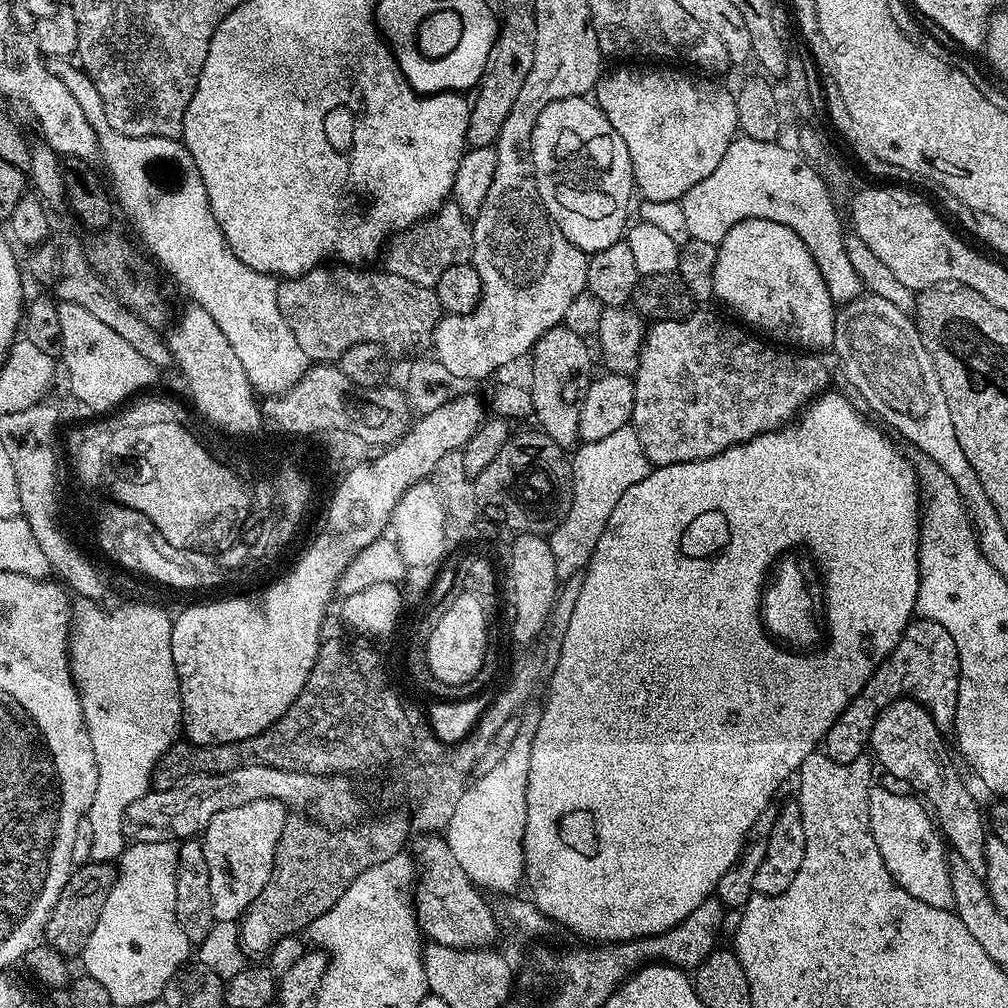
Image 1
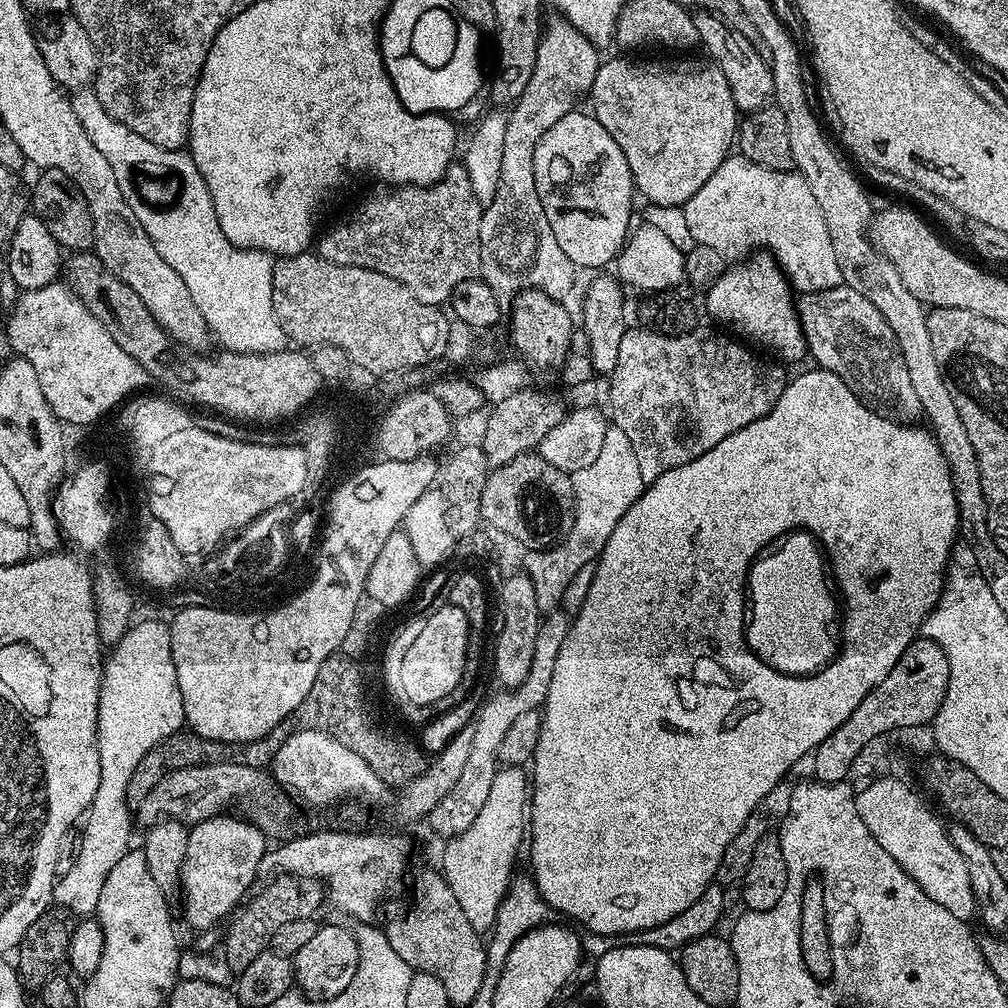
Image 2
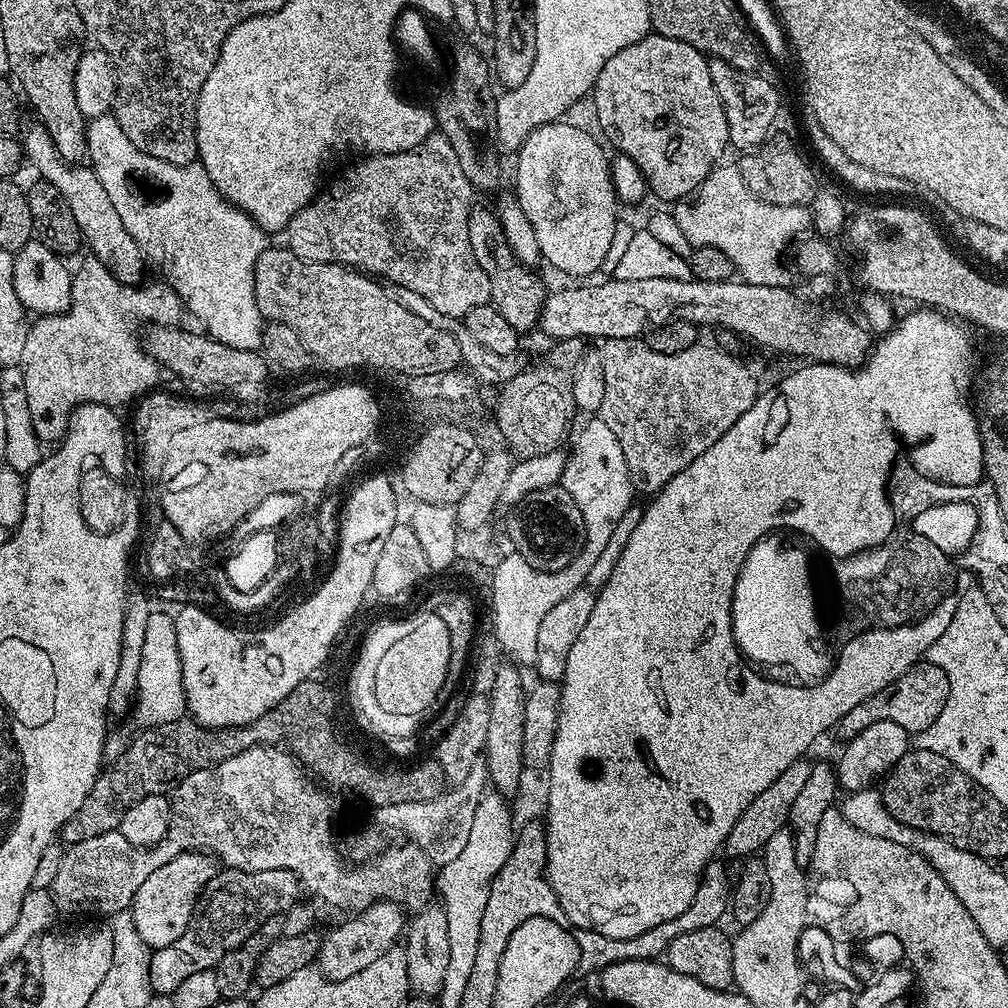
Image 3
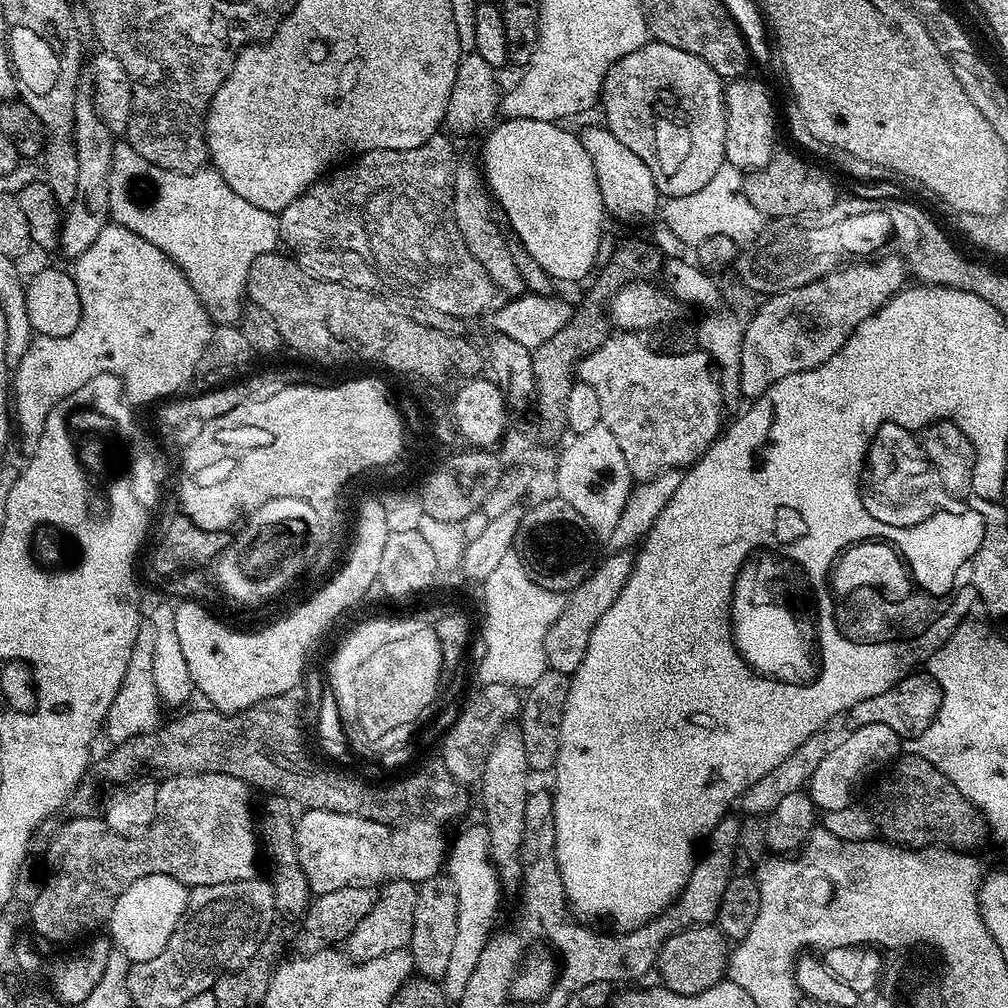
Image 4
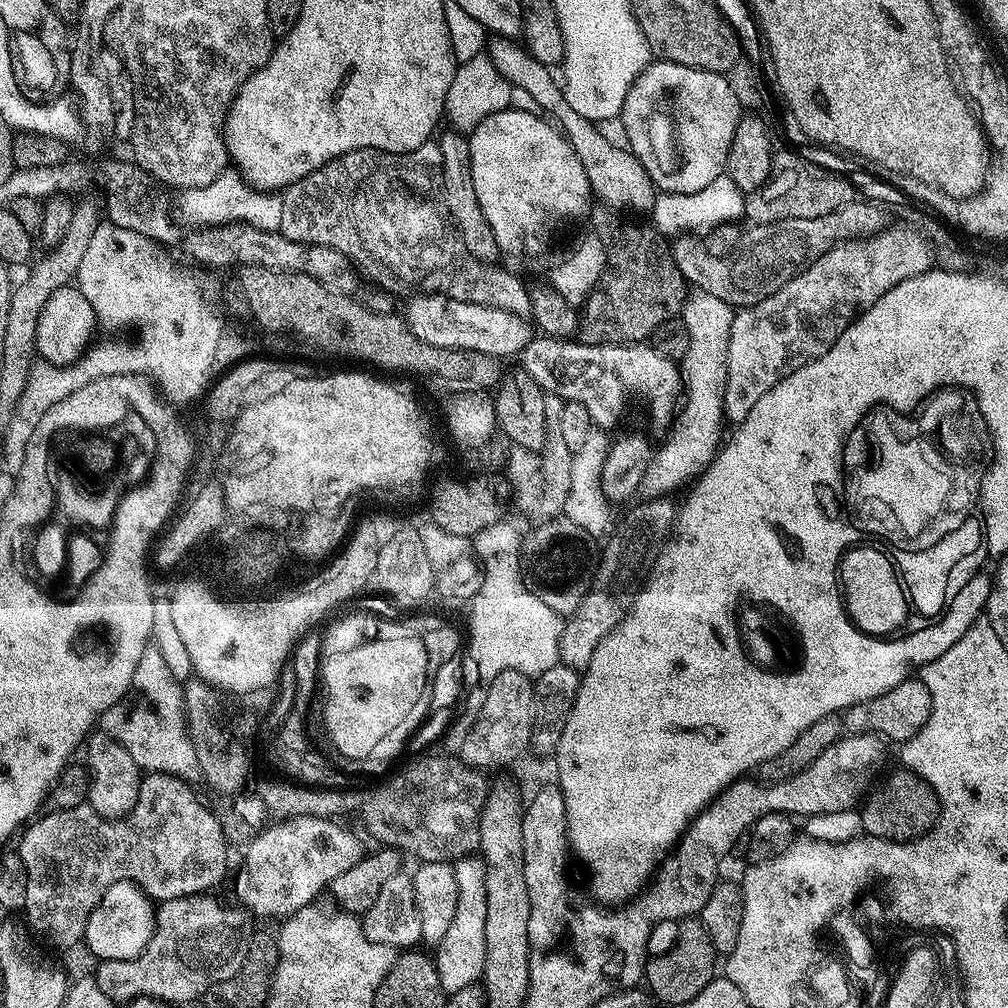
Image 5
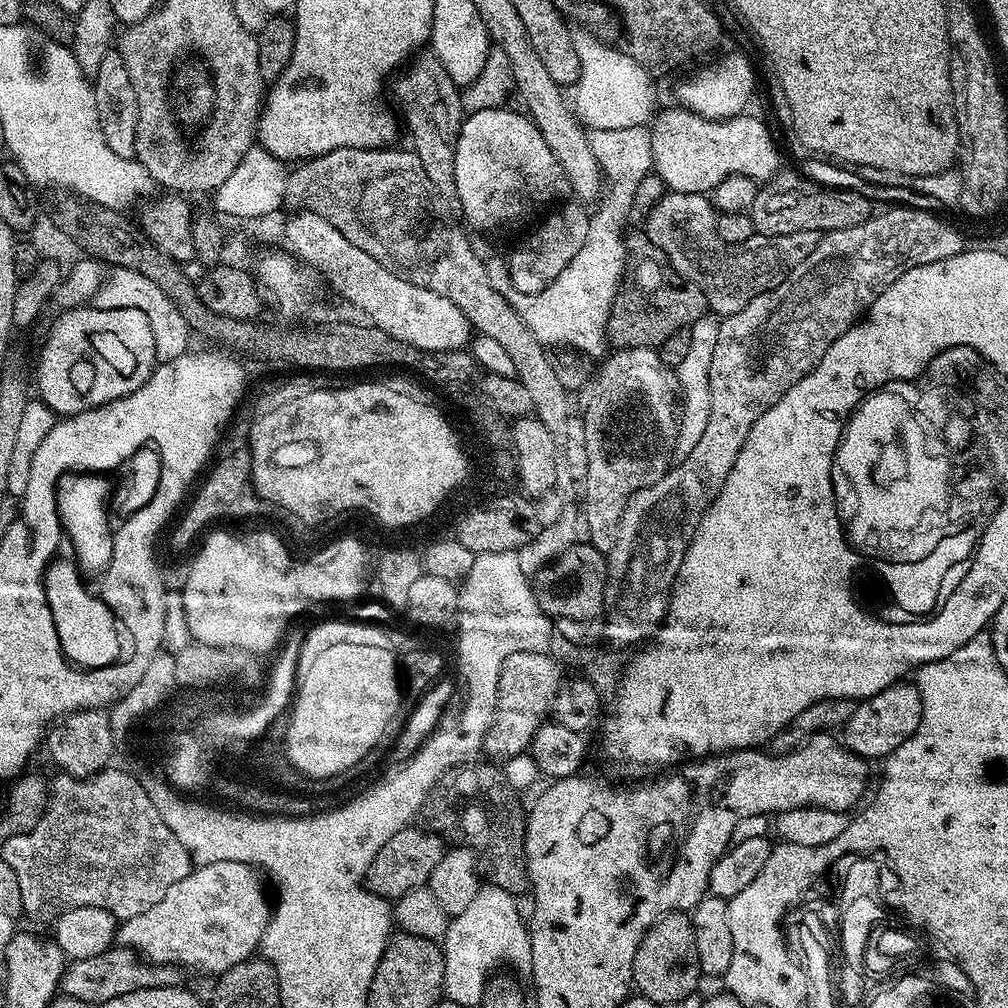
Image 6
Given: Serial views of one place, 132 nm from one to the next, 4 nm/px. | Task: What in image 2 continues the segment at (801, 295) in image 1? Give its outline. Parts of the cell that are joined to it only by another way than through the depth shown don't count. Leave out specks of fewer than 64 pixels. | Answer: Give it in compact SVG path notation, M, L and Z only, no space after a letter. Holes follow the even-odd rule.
M749 255L733 263L736 264L733 268L731 265L730 270L723 272L718 282L707 288L705 296L708 297L705 298L704 304L718 323L736 328L737 337L745 336L740 338L745 341L753 340L784 360L805 359L808 356L808 344L804 341L804 332L800 329L794 289L779 263L771 255L756 255Z

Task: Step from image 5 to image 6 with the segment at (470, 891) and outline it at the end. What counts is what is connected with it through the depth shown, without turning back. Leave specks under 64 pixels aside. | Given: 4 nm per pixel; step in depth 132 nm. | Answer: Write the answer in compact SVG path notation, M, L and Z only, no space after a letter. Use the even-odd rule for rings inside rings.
M484 882L481 883L478 894L470 902L470 906L466 906L466 910L462 910L459 918L451 921L450 927L445 930L442 937L442 947L444 949L444 996L447 999L458 1002L462 1006L468 1004L475 1005L483 1000L484 993L488 987L492 972L495 970L495 964L500 964L503 960L513 960L514 963L520 964L531 961L532 945L529 937L529 925L519 916L520 908L517 897L508 895L506 890L491 886Z

